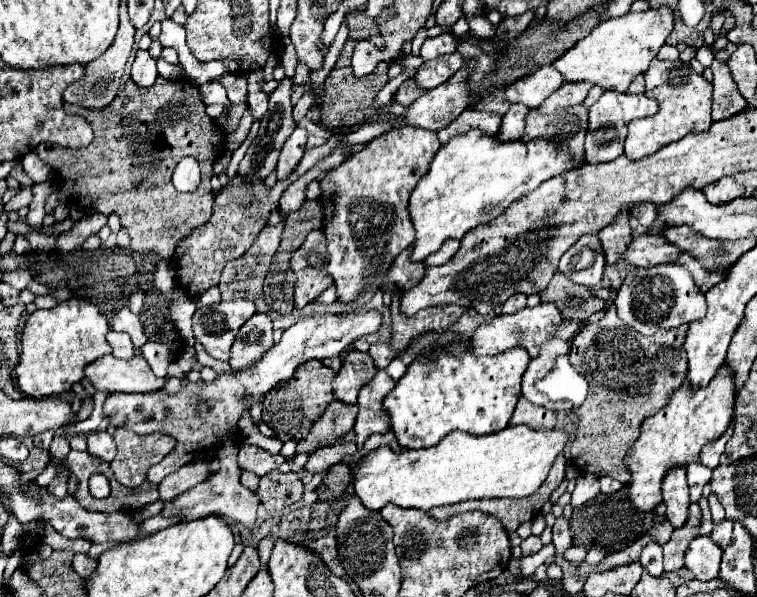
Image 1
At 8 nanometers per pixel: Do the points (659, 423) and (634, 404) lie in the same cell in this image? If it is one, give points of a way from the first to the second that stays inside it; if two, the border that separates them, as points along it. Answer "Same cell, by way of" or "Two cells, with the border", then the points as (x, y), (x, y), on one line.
Two cells, with the border (629, 450), (639, 438), (640, 428), (644, 420), (658, 413), (659, 409), (665, 408), (669, 404), (673, 393), (680, 389)

